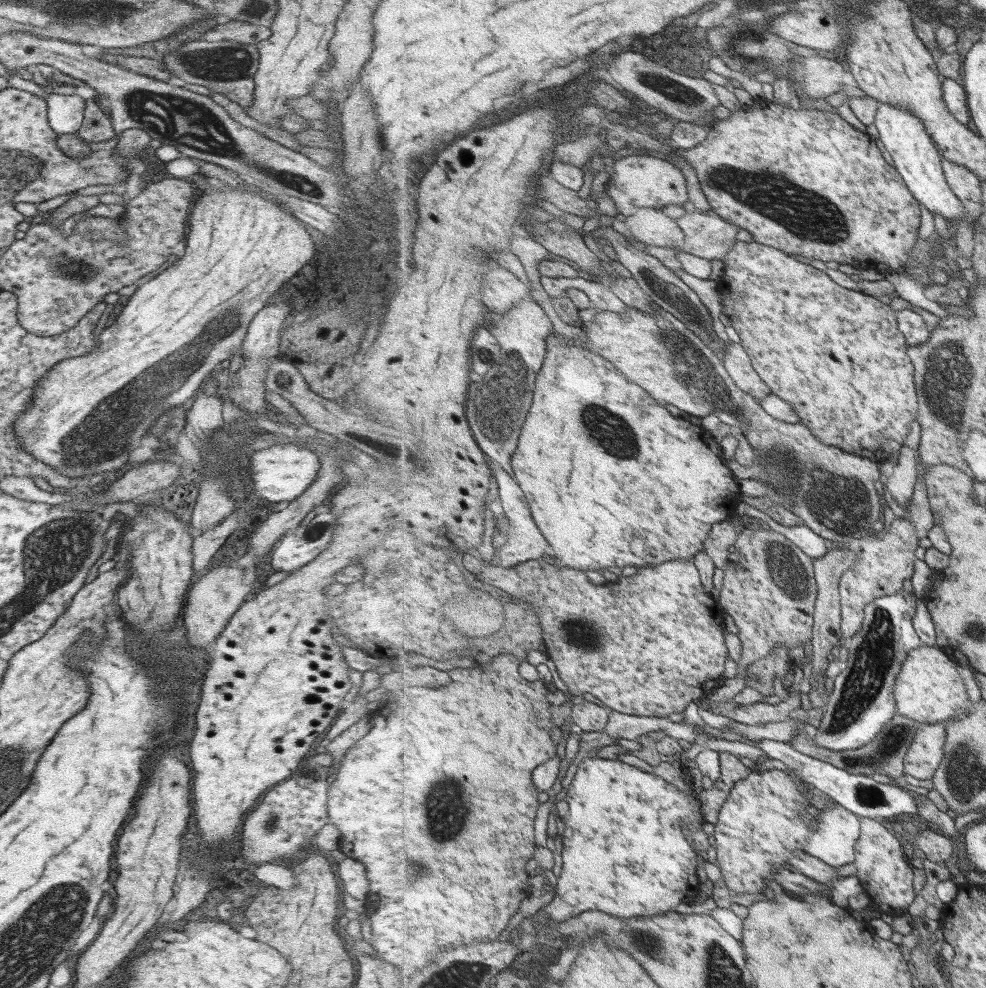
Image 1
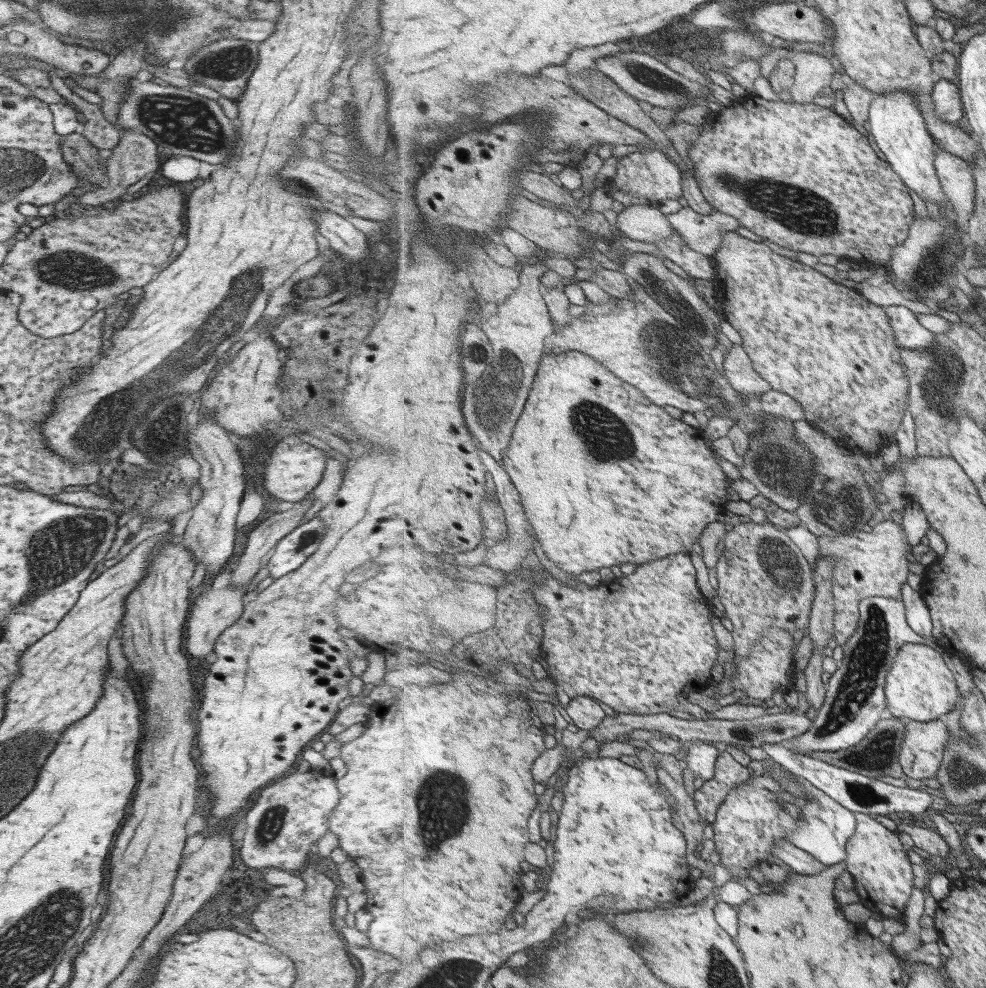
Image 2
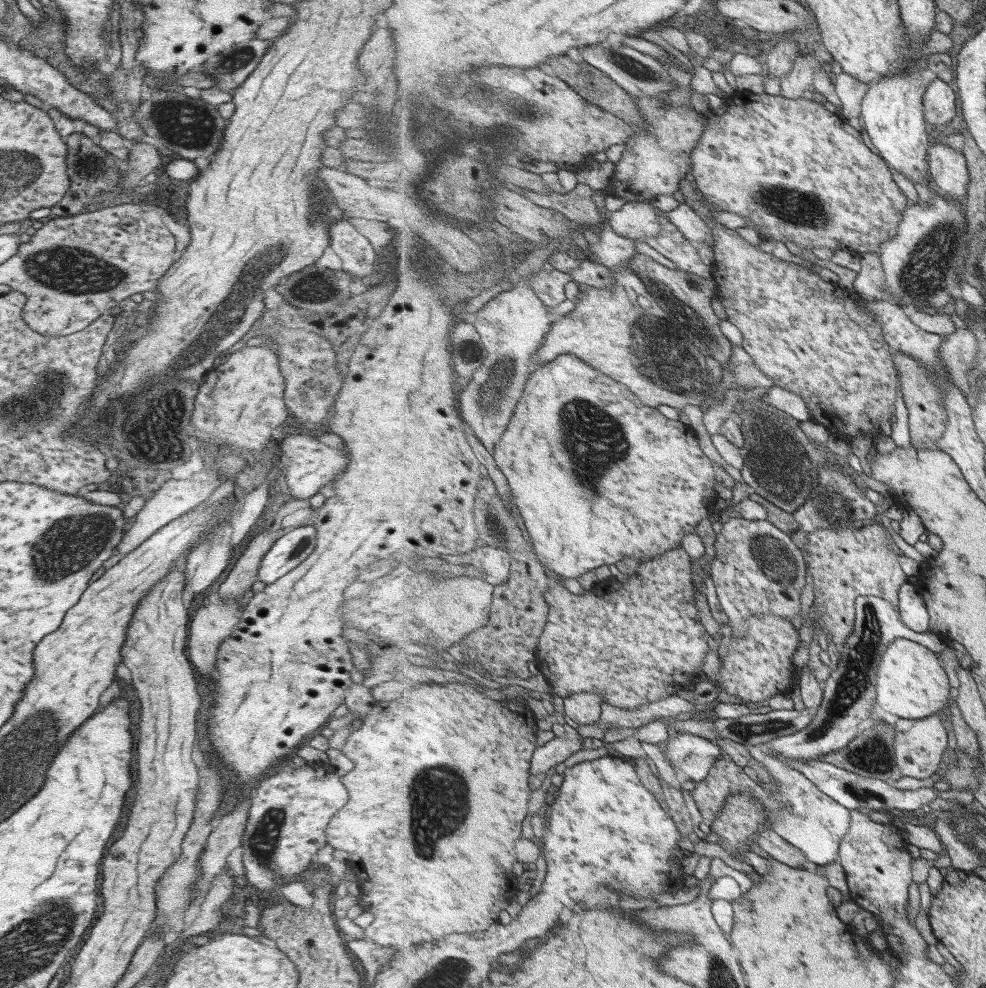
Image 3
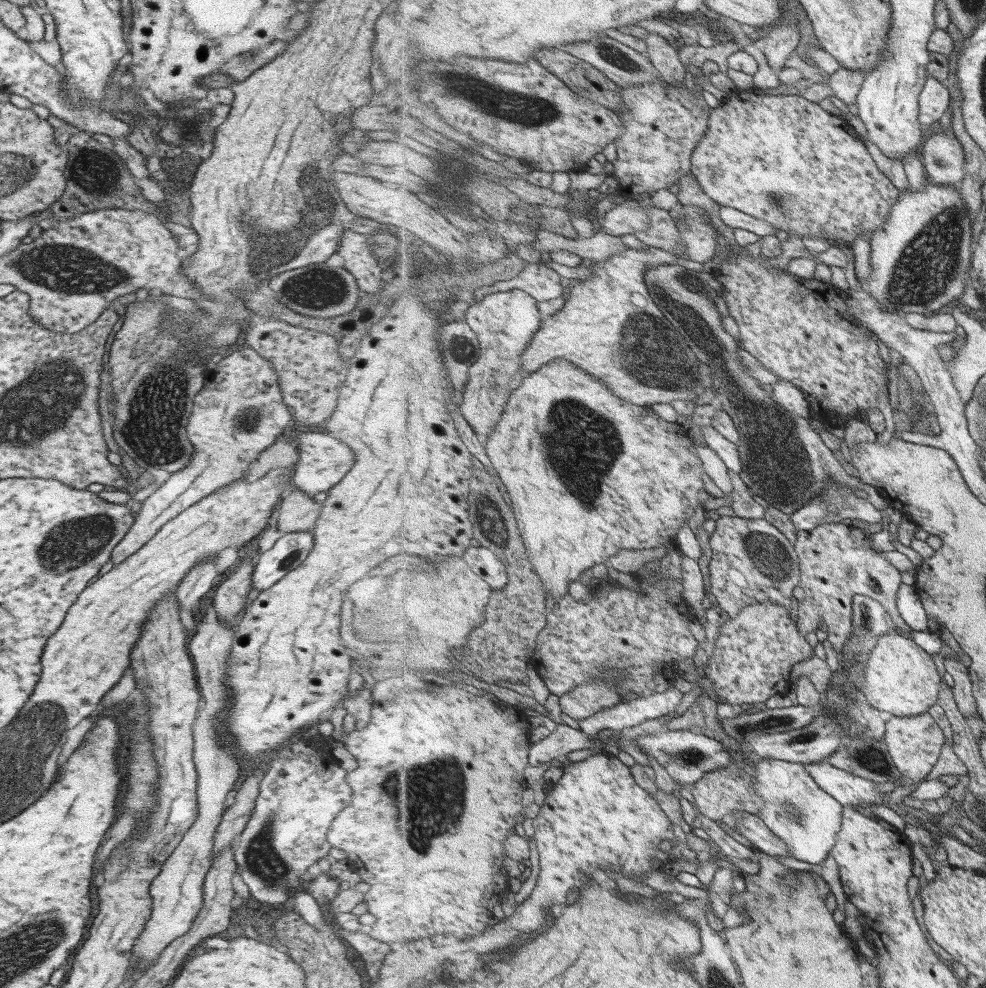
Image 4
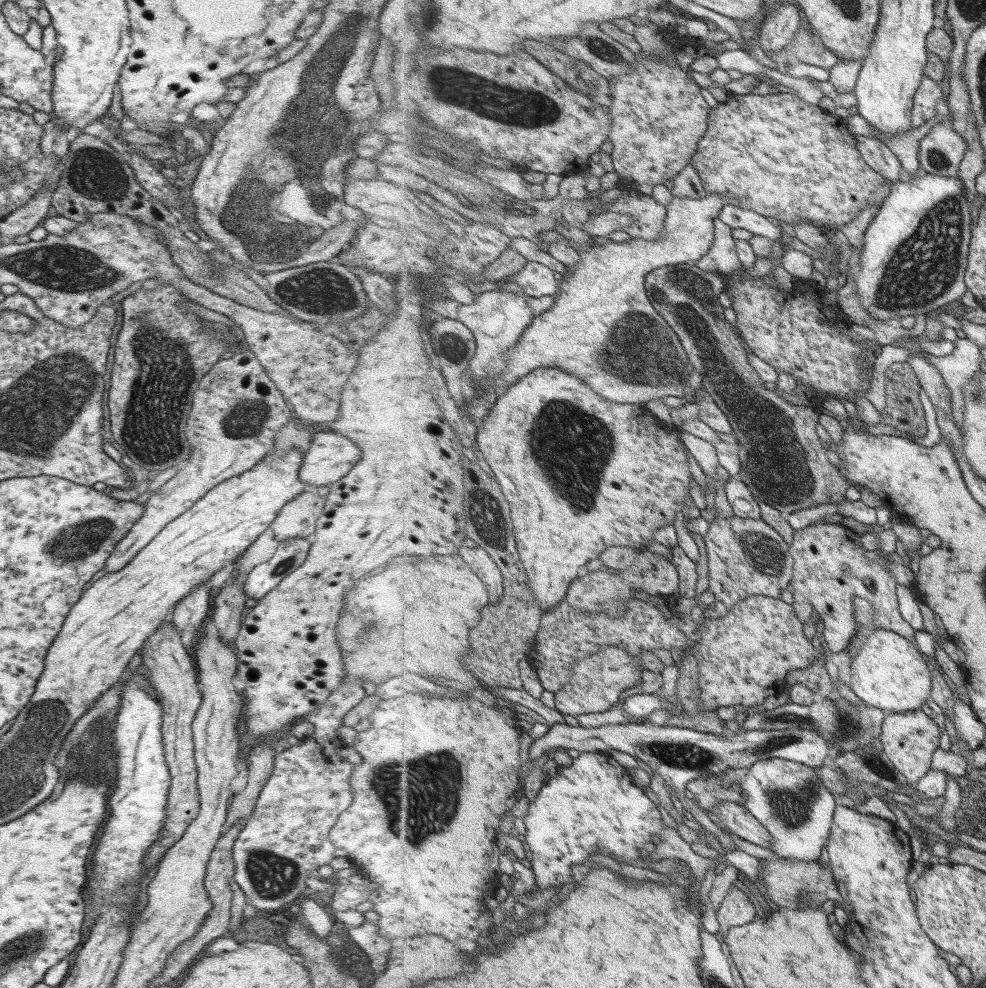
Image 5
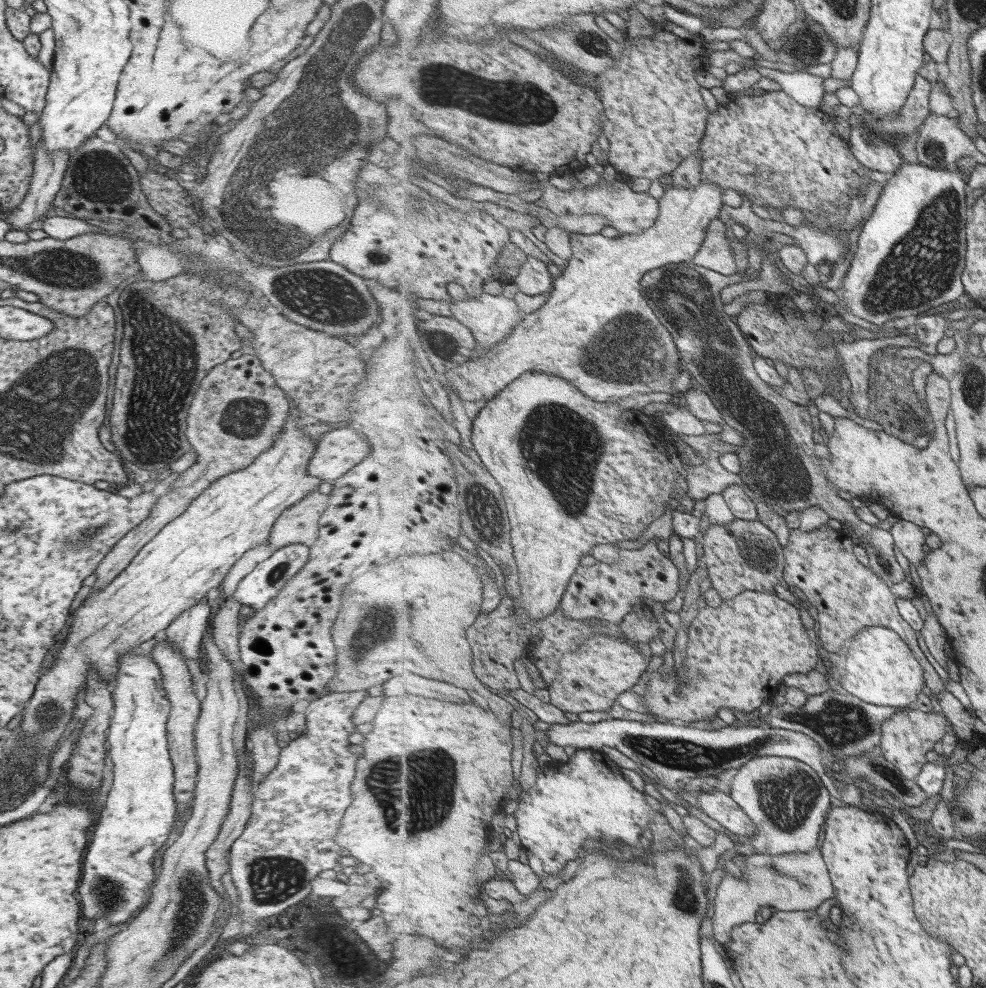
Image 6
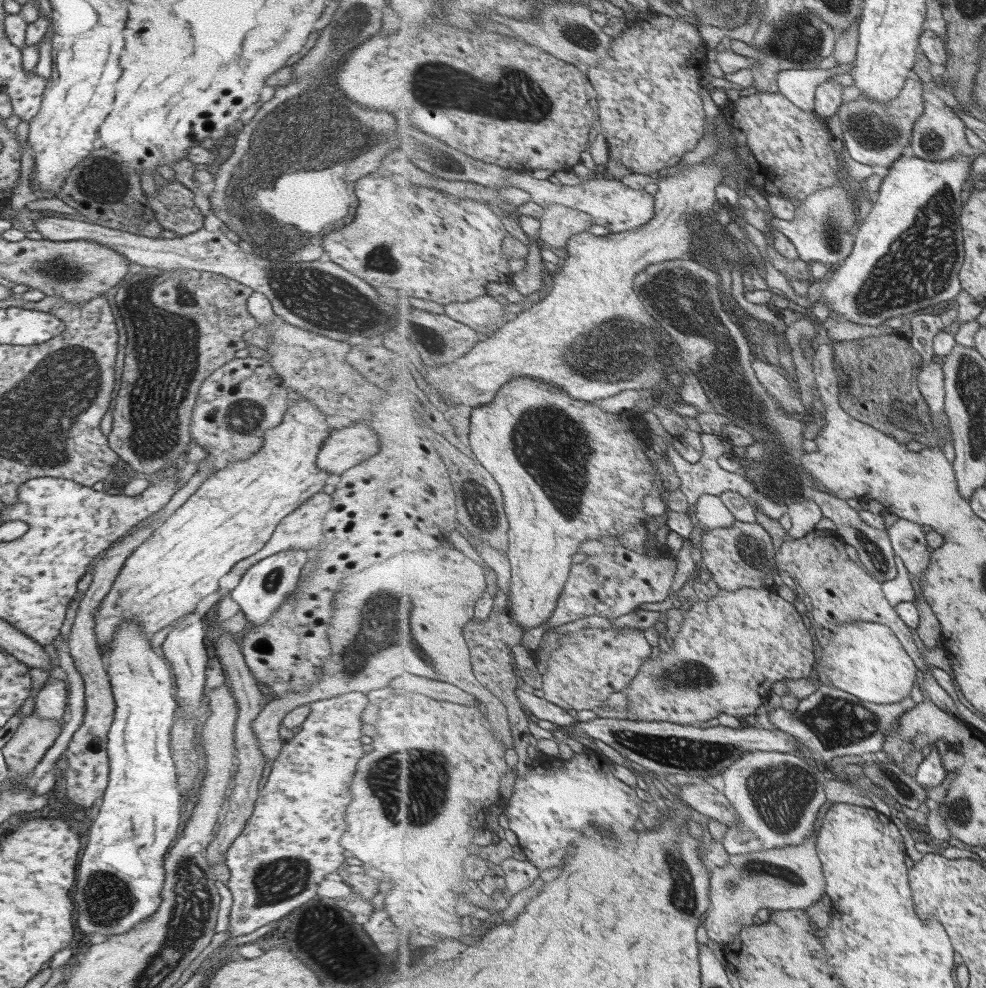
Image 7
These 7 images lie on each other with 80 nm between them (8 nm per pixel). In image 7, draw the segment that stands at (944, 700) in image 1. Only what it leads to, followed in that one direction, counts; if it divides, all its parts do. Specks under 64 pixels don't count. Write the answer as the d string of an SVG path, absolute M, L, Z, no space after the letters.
M863 621L840 624L836 632L821 650L821 666L830 679L827 683L875 704L895 704L911 696L919 670L895 631L885 624Z

